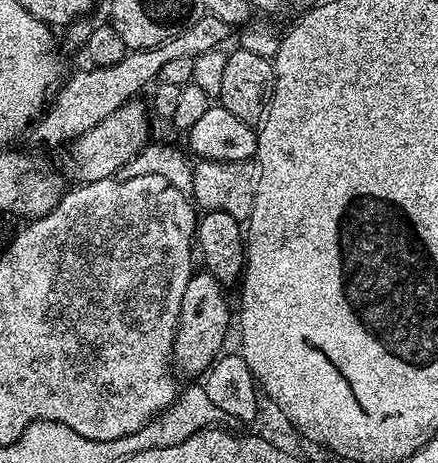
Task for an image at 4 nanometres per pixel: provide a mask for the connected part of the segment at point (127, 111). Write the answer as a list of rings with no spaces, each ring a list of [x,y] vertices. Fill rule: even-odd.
[[[131,100],[124,103],[108,114],[103,121],[98,122],[90,131],[77,137],[72,143],[70,158],[75,172],[83,183],[100,181],[115,177],[120,169],[132,160],[146,147],[150,137],[149,111],[139,100]]]

